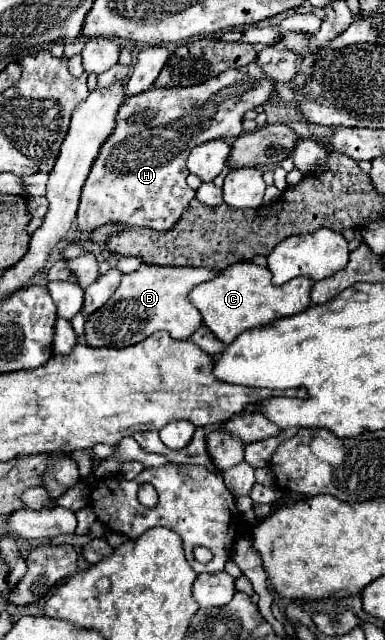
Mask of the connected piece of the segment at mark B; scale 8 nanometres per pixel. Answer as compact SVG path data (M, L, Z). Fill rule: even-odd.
M143 263L135 273L123 275L109 301L85 321L85 343L89 347L129 347L155 331L167 331L173 339L187 339L199 325L201 315L189 303L189 291L213 279L217 273L205 267L153 267Z

